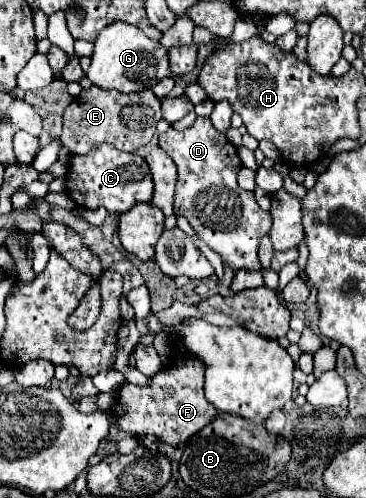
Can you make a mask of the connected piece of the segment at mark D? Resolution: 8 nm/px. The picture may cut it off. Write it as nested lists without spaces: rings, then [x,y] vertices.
[[[198,116],[196,122],[186,130],[170,128],[166,134],[160,134],[158,148],[162,148],[178,168],[174,214],[184,216],[200,240],[220,254],[222,262],[232,270],[262,270],[258,246],[260,238],[268,234],[272,218],[256,204],[254,192],[242,190],[236,182],[242,166],[236,146],[212,126],[210,118]]]

